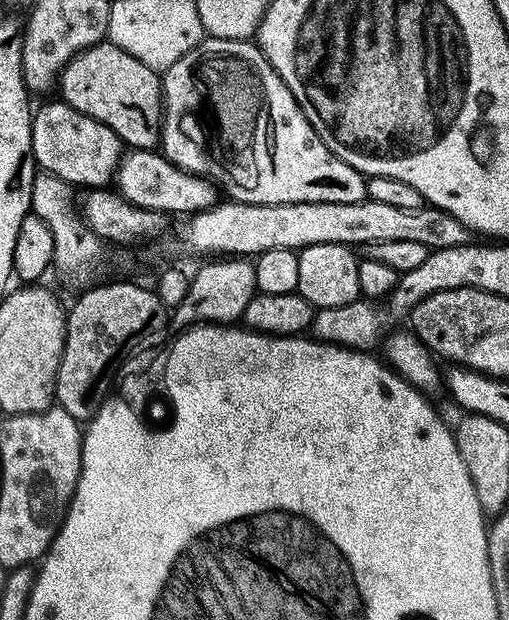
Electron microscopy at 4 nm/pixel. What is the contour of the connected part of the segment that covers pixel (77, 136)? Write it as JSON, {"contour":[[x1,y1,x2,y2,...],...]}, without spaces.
{"contour":[[56,100,47,102,43,107,36,109,31,116,31,151,35,157,36,167,44,174,52,174,59,177,61,181,72,187,103,188,114,179,116,170,119,169,119,161,125,153,125,143,119,139,117,132,101,120,93,120,93,116,85,116,77,112,68,102]]}

